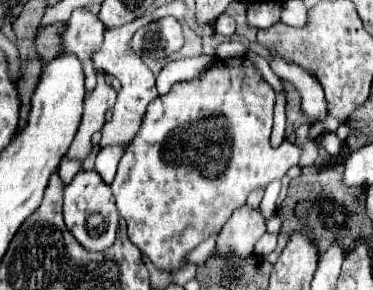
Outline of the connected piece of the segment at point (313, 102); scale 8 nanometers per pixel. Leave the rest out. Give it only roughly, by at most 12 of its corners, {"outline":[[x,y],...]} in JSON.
{"outline":[[271,55],[271,69],[301,95],[313,123],[327,119],[323,89],[311,73]]}

